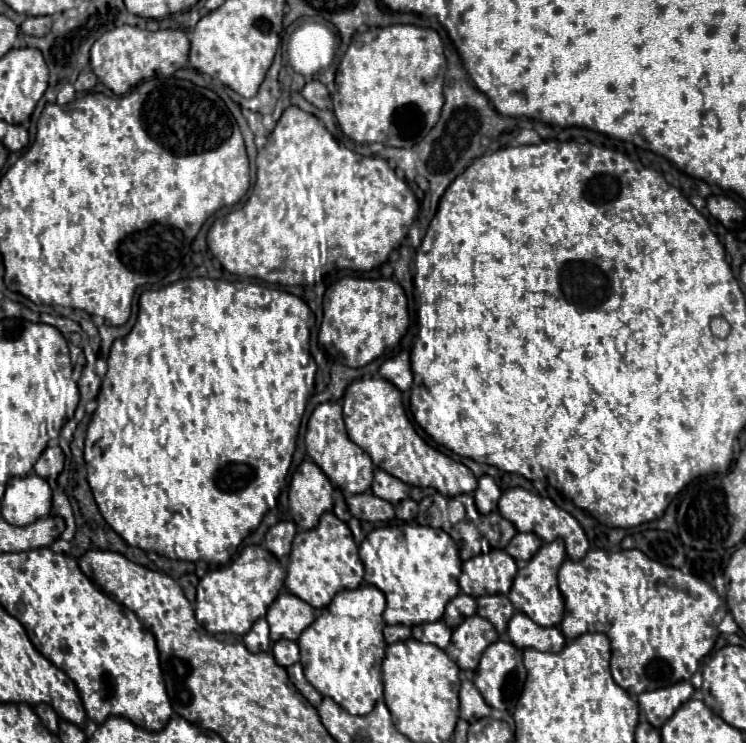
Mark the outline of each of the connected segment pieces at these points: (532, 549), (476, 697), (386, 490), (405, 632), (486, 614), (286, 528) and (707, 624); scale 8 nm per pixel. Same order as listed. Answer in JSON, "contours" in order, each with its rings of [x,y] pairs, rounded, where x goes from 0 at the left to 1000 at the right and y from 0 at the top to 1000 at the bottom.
{"contours":[[[[692,717],[692,723],[678,736],[678,744],[689,752],[708,755],[718,744],[718,739],[724,739],[724,734],[727,725],[718,717]]],[[[619,917],[619,927],[617,927],[617,968],[633,973],[633,970],[641,970],[643,965],[654,965],[657,957],[660,954],[651,949],[651,943],[646,941],[646,935],[635,925],[635,919],[633,917]]],[[[504,631],[501,650],[499,650],[499,664],[504,669],[515,669],[517,674],[525,674],[525,680],[531,680],[531,677],[536,677],[539,672],[547,669],[550,653],[544,653],[534,642],[525,642],[523,637],[517,637],[512,631]]],[[[517,841],[515,844],[515,860],[517,865],[531,865],[531,863],[542,863],[547,860],[552,852],[550,852],[550,844],[544,841]]],[[[649,801],[638,806],[641,828],[660,836],[668,852],[676,852],[684,830],[689,828],[689,817],[678,801]]],[[[375,701],[370,707],[365,707],[354,723],[354,736],[362,744],[370,744],[370,750],[375,750],[375,755],[386,758],[386,747],[389,747],[389,736],[391,736],[391,725],[397,720],[397,707],[394,701]]],[[[791,739],[777,755],[759,752],[748,769],[748,790],[756,803],[756,833],[751,838],[756,857],[772,860],[783,852],[810,852],[820,868],[820,911],[845,935],[895,925],[906,917],[925,917],[938,890],[957,871],[965,855],[962,841],[976,825],[973,809],[944,779],[874,755],[855,739]]]]}

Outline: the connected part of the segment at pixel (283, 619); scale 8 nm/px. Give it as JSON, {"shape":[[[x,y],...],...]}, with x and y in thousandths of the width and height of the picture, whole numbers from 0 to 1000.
{"shape":[[[378,798],[359,817],[357,836],[362,841],[362,863],[397,863],[402,852],[421,836],[421,820],[391,798]]]}

